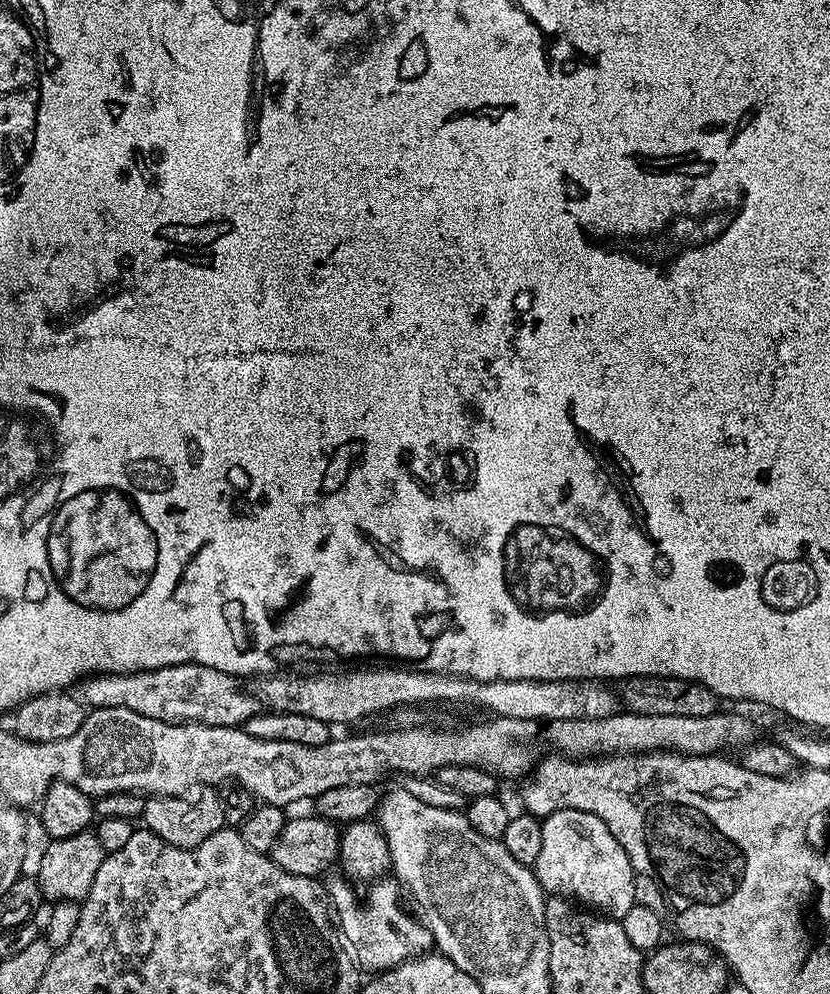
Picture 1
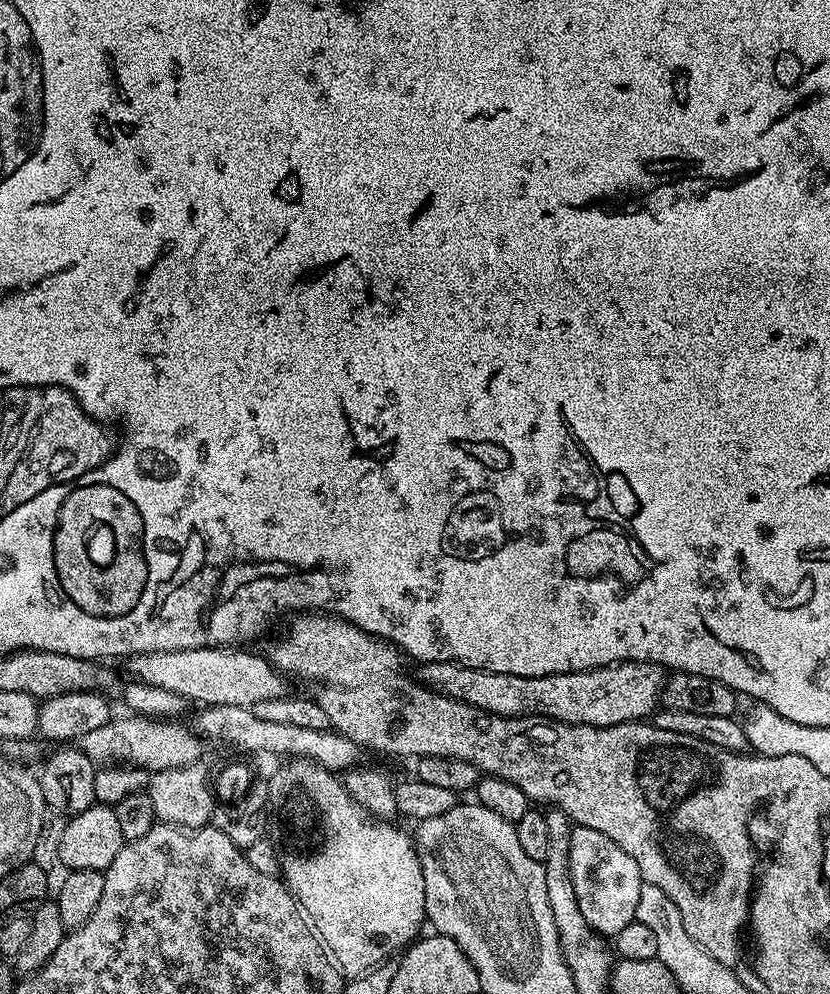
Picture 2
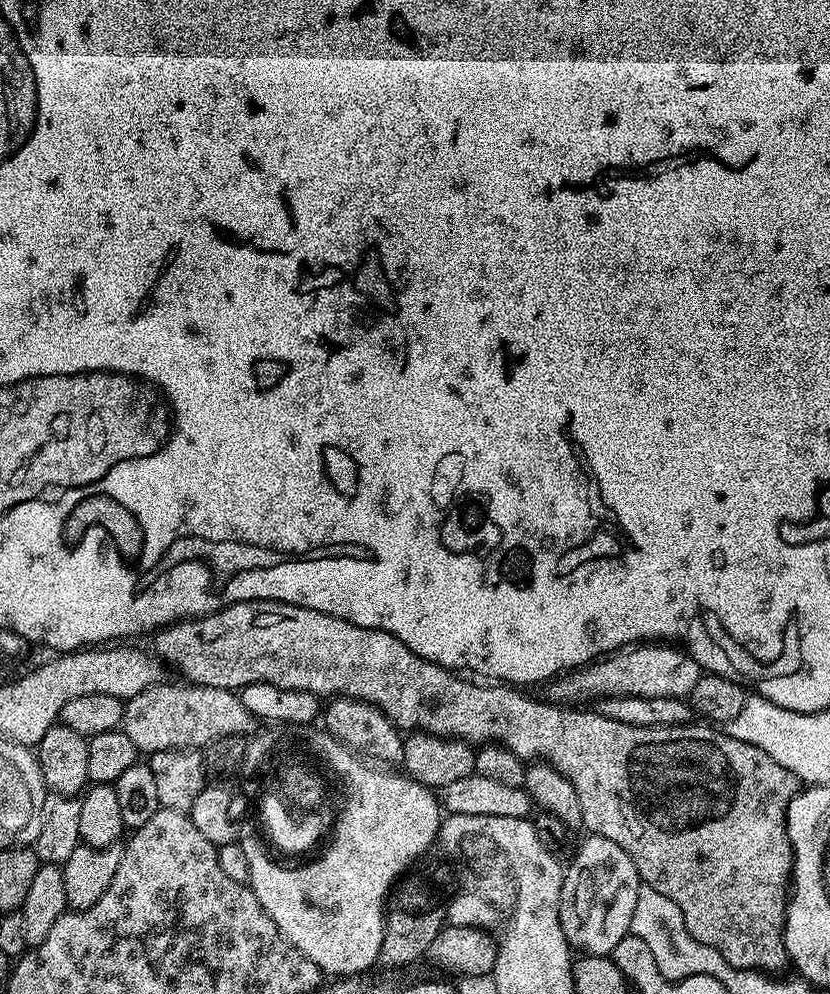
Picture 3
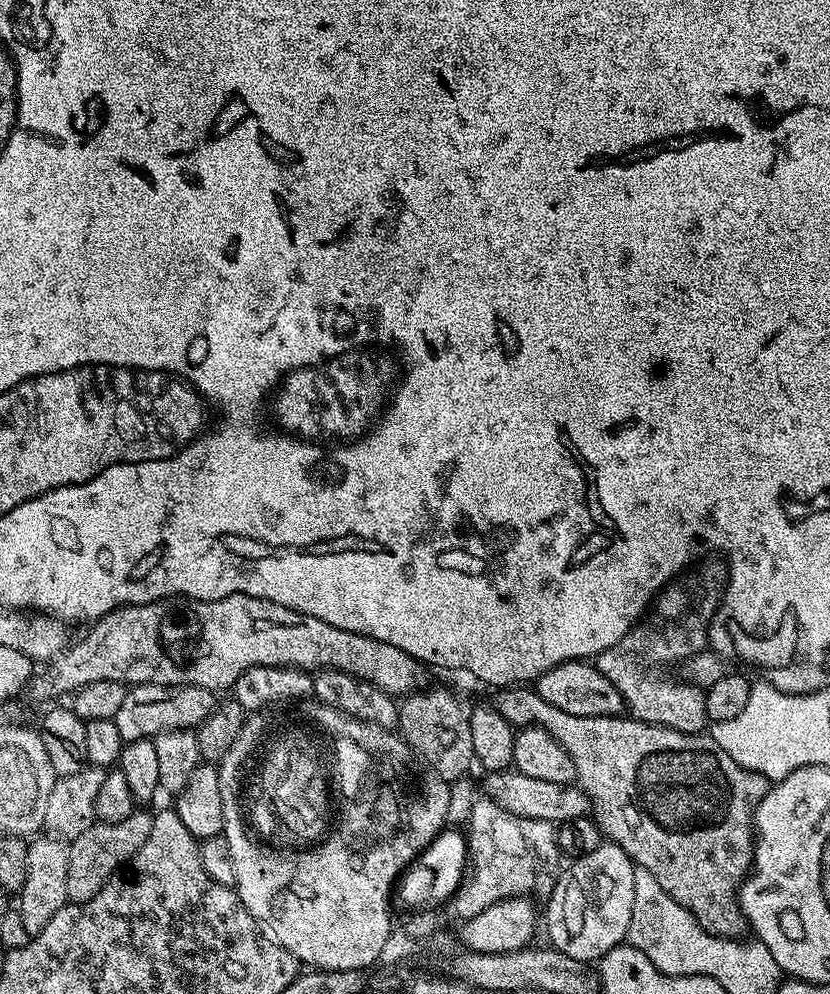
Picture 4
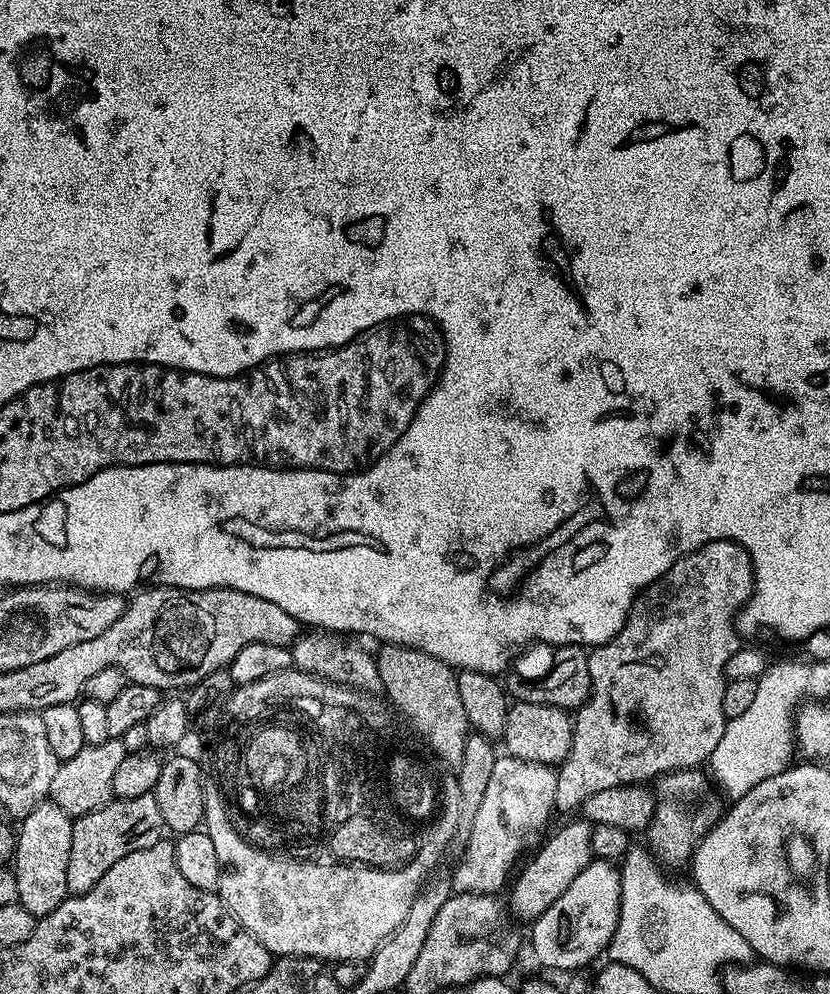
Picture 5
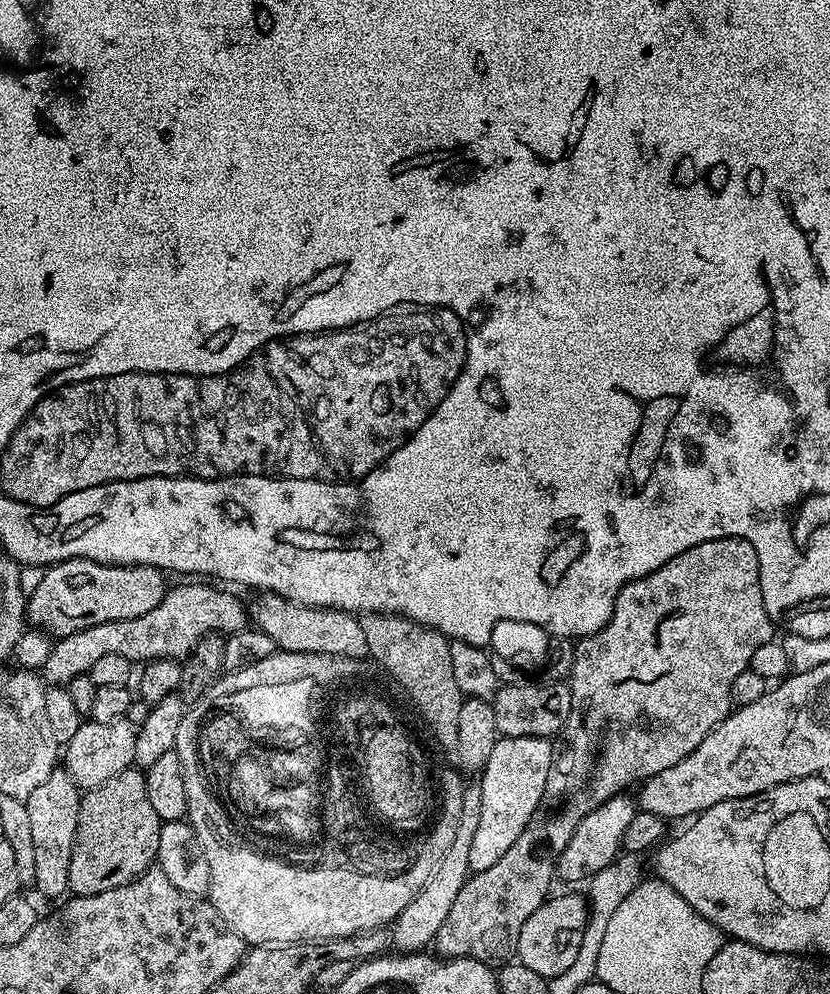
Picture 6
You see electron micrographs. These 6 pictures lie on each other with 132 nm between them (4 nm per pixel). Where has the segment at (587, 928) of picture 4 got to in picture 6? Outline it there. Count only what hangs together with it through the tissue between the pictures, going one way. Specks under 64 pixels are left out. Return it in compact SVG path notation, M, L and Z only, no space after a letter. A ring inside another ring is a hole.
M583 895L555 896L545 899L544 904L538 906L538 910L534 910L534 914L530 914L530 918L526 918L526 923L522 926L522 934L518 934L518 946L516 947L516 956L519 963L530 966L530 970L534 970L534 974L545 978L551 978L569 970L574 960L578 958L582 934L587 926L589 914L589 903Z

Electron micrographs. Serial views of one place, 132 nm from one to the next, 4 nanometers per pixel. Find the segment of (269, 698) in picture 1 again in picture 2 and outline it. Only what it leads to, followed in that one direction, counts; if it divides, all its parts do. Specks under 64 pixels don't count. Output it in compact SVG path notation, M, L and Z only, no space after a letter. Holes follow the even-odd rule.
M232 646L223 648L195 648L194 650L170 650L127 657L128 676L150 686L162 686L170 694L183 696L185 701L197 700L197 705L242 706L250 708L254 702L266 702L269 698L286 695L286 677L271 660L250 652L235 652ZM430 660L419 665L420 683L446 698L478 706L499 716L541 716L547 720L557 720L563 724L585 724L601 728L615 724L630 724L643 721L657 711L661 703L666 683L666 670L660 664L643 664L637 660L625 660L618 664L591 668L581 672L550 674L549 676L519 676L518 674L498 674L481 668L471 668L465 664Z

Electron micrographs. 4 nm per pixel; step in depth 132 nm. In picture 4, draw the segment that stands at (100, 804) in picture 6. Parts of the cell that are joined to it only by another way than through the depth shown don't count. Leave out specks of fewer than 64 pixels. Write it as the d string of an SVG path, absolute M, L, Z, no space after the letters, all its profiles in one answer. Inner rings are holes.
M137 810L130 814L130 818L122 818L122 822L97 822L68 844L70 870L66 870L66 894L71 903L81 904L94 898L94 894L98 894L98 890L102 890L102 886L131 861L132 855L142 850L150 835L152 818L151 811Z

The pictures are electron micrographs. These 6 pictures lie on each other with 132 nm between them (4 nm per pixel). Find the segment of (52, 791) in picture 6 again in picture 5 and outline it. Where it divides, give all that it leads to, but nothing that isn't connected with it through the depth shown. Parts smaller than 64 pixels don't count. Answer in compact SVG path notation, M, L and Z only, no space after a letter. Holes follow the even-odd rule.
M51 802L34 806L34 810L30 810L30 814L26 814L19 821L20 828L18 824L14 857L14 871L18 882L18 903L26 906L26 910L30 910L30 914L34 914L37 918L53 912L70 895L66 886L66 865L70 862L72 822L73 817L67 816L61 808Z

